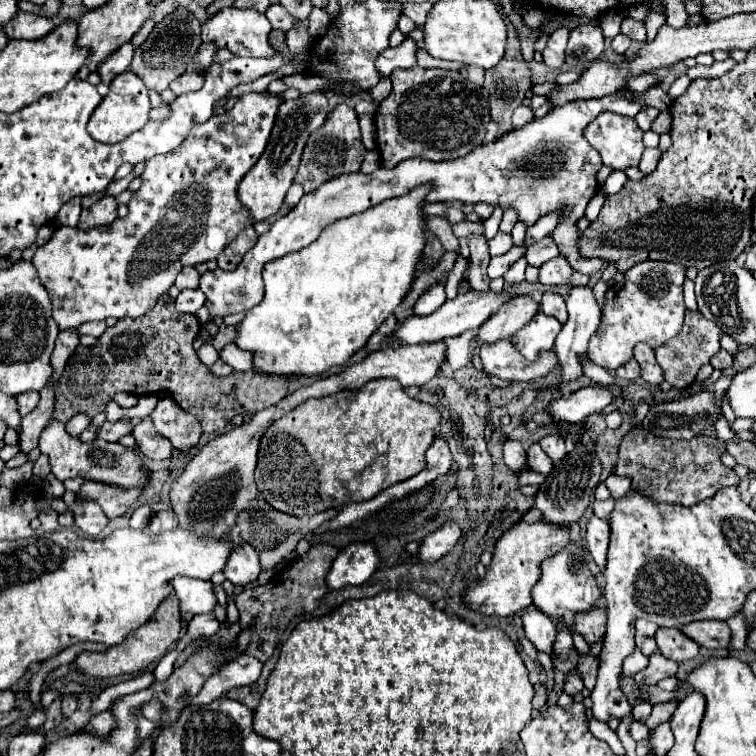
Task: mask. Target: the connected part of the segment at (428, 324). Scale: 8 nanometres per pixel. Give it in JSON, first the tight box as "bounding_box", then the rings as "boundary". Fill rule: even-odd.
{"bounding_box":[395,290,517,344],"boundary":[[[469,290],[467,294],[459,294],[455,300],[447,300],[439,310],[435,310],[429,316],[409,316],[395,330],[395,338],[397,338],[399,344],[427,344],[427,342],[439,342],[447,336],[459,336],[465,330],[479,328],[491,314],[495,314],[505,302],[509,302],[515,296],[517,296],[515,292],[505,296],[505,292],[495,294],[493,290],[485,290],[485,292]]]}

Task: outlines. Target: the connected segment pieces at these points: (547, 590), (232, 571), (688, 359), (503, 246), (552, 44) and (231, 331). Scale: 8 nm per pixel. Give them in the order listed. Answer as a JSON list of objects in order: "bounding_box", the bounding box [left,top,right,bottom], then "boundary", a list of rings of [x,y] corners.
[{"bounding_box":[533,544,601,620],"boundary":[[[569,544],[563,552],[547,558],[541,566],[541,580],[533,588],[533,606],[547,614],[553,620],[559,620],[565,610],[585,612],[595,606],[595,600],[601,596],[593,574],[587,568],[587,550],[577,544]]]},{"bounding_box":[223,544,261,586],"boundary":[[[249,544],[239,546],[231,554],[231,558],[223,570],[225,578],[229,582],[233,582],[235,586],[245,586],[249,582],[255,582],[259,572],[261,572],[259,570],[259,554]]]},{"bounding_box":[655,310,721,388],"boundary":[[[687,310],[681,332],[677,336],[673,336],[673,340],[669,340],[665,346],[655,348],[655,358],[663,370],[663,378],[671,386],[687,388],[689,382],[695,380],[699,368],[703,364],[709,364],[711,356],[717,354],[719,350],[721,350],[721,328],[717,328],[717,324],[713,324],[713,320],[707,320],[705,316],[701,316],[701,312]]]},{"bounding_box":[489,232,513,256],"boundary":[[[499,232],[493,240],[489,240],[489,248],[491,248],[493,256],[501,256],[501,254],[509,252],[511,246],[513,246],[511,244],[511,236],[509,234],[503,234],[503,232]]]},{"bounding_box":[543,28,569,68],"boundary":[[[557,28],[549,40],[547,46],[543,50],[543,62],[551,68],[559,68],[565,62],[565,46],[569,40],[569,30],[567,28]]]},{"bounding_box":[211,324,235,352],"boundary":[[[223,324],[223,326],[219,326],[219,332],[213,336],[211,344],[215,346],[217,352],[221,352],[223,346],[231,344],[233,340],[235,340],[235,326],[227,326],[227,324]]]}]

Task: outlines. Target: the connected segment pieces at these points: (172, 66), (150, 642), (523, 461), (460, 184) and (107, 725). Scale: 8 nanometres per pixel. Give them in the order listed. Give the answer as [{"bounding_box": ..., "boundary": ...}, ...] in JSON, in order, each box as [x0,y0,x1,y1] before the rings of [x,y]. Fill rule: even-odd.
[{"bounding_box":[131,8,201,94],"boundary":[[[187,8],[175,10],[173,14],[165,16],[153,28],[149,38],[137,48],[131,62],[131,72],[137,74],[149,90],[155,90],[161,94],[169,86],[169,82],[173,82],[185,72],[189,58],[199,50],[199,46],[201,46],[201,22]]]},{"bounding_box":[75,596,183,678],"boundary":[[[169,596],[165,600],[165,604],[161,604],[157,608],[153,620],[149,620],[145,626],[137,628],[137,632],[131,632],[121,644],[117,644],[117,648],[107,648],[105,652],[81,652],[75,658],[75,668],[93,678],[111,678],[111,676],[141,672],[151,662],[157,662],[161,656],[165,656],[169,646],[173,646],[181,638],[181,630],[183,630],[183,626],[181,626],[179,600],[175,596]]]},{"bounding_box":[503,440,527,472],"boundary":[[[507,440],[505,448],[503,448],[503,456],[505,456],[505,464],[509,468],[515,468],[515,472],[527,470],[527,452],[521,446],[521,442]]]},{"bounding_box":[201,92,643,316],"boundary":[[[621,92],[613,96],[593,98],[593,100],[575,100],[565,106],[553,106],[543,118],[535,118],[533,122],[525,124],[523,128],[511,130],[501,138],[481,144],[469,152],[469,156],[461,156],[457,160],[445,162],[431,162],[431,160],[405,160],[395,168],[379,168],[373,174],[343,174],[329,182],[325,182],[319,190],[305,194],[301,202],[283,218],[279,218],[269,232],[265,232],[255,248],[251,248],[237,270],[225,272],[221,268],[207,270],[201,276],[201,290],[205,292],[207,300],[205,306],[209,308],[211,316],[225,316],[235,312],[247,312],[257,306],[263,298],[263,266],[271,260],[283,258],[285,254],[297,252],[305,248],[321,230],[341,218],[365,212],[367,208],[395,196],[403,196],[417,186],[431,184],[425,202],[461,202],[461,204],[493,204],[501,206],[501,210],[513,208],[527,228],[533,226],[541,216],[551,212],[561,212],[561,220],[549,238],[557,244],[559,254],[567,258],[567,262],[581,274],[595,276],[603,270],[601,258],[585,258],[579,252],[577,240],[581,238],[581,230],[577,222],[585,216],[585,208],[593,194],[599,190],[597,172],[603,166],[599,152],[583,138],[585,126],[595,120],[601,112],[611,110],[623,116],[637,116],[643,108],[637,102],[631,102]]]},{"bounding_box":[83,710,117,738],"boundary":[[[107,710],[107,712],[95,714],[95,716],[89,720],[89,724],[83,728],[83,732],[85,732],[85,734],[99,736],[99,738],[107,738],[115,728],[117,728],[117,722],[115,722],[113,714]]]}]

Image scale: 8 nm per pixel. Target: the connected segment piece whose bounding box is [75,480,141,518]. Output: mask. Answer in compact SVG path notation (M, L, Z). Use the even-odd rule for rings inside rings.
M89 480L89 482L83 482L81 490L75 496L77 500L83 500L83 502L85 500L97 502L107 518L117 518L117 516L123 516L133 502L137 502L137 498L141 496L141 490L139 488L123 490L117 486L111 488L107 484Z

